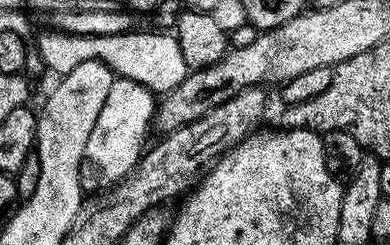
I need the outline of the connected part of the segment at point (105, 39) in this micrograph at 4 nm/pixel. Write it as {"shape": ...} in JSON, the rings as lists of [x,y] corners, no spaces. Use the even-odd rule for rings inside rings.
{"shape":[[[53,29],[47,32],[38,39],[38,51],[43,63],[60,77],[82,62],[96,59],[111,68],[115,76],[146,86],[153,94],[163,95],[178,87],[190,72],[180,51],[179,41],[169,32],[166,34],[133,29],[129,33],[106,36],[86,36]]]}

